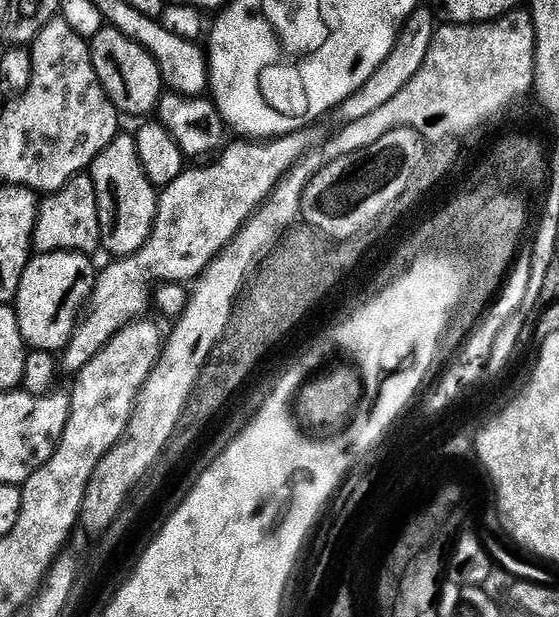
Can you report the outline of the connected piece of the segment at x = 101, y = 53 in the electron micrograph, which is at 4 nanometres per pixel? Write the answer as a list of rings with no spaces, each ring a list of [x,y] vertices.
[[[106,25],[99,33],[95,33],[89,43],[89,52],[102,89],[122,116],[145,115],[152,107],[154,110],[160,104],[163,94],[161,70],[155,57],[151,57],[151,53],[143,49],[143,45],[131,41],[123,33]]]

